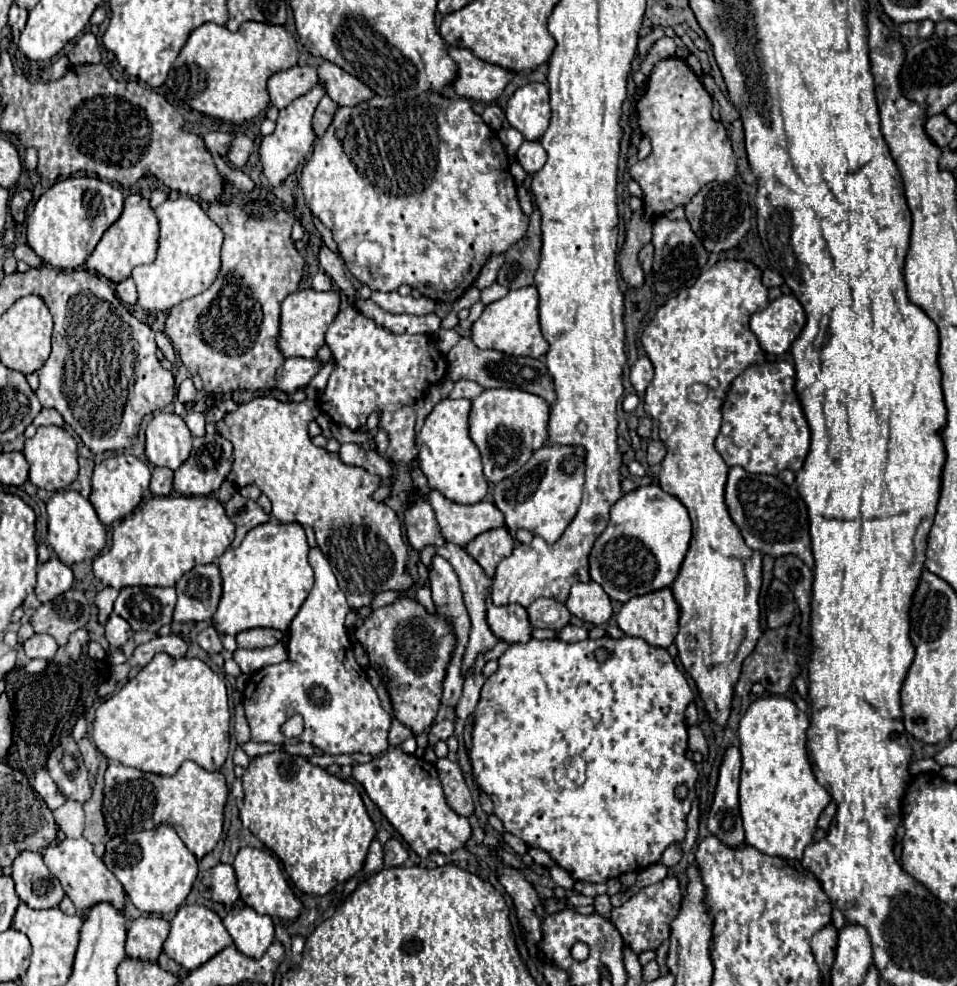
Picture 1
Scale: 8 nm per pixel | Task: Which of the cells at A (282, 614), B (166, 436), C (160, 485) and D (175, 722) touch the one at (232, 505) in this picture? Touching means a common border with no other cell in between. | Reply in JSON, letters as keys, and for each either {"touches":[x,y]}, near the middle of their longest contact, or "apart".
{"A":{"touches":[248,532]},"B":"apart","C":"apart","D":"apart"}

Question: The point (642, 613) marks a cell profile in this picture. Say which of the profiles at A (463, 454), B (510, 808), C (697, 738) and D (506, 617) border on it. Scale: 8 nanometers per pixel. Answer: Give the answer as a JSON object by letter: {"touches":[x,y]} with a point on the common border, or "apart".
{"A":"apart","B":{"touches":[646,641]},"C":"apart","D":"apart"}

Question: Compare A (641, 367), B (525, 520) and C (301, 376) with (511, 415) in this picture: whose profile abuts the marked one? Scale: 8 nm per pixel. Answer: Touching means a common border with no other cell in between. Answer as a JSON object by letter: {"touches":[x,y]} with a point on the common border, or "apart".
{"A":"apart","B":{"touches":[520,467]},"C":"apart"}

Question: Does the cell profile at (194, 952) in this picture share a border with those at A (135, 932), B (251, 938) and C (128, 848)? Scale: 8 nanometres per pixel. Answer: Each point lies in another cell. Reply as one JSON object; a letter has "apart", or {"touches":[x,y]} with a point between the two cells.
{"A":{"touches":[167,936]},"B":{"touches":[227,931]},"C":{"touches":[178,909]}}

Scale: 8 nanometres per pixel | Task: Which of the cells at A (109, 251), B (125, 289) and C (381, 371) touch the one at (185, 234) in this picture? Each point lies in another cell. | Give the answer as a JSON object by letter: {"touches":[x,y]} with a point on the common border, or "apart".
{"A":{"touches":[157,245]},"B":{"touches":[136,289]},"C":"apart"}

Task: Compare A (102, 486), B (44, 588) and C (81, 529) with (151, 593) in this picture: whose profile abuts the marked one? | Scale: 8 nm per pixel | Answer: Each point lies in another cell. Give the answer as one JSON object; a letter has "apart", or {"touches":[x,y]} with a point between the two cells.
{"A":"apart","B":"apart","C":"apart"}

